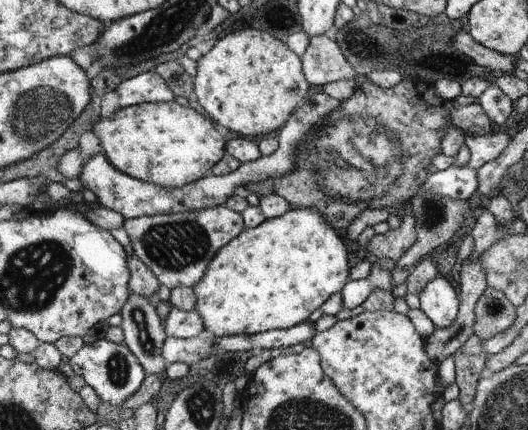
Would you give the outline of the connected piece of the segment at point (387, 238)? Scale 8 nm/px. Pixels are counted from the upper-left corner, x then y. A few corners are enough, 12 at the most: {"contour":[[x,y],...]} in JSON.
{"contour":[[414,214],[396,230],[375,234],[366,248],[399,261],[415,243]]}

